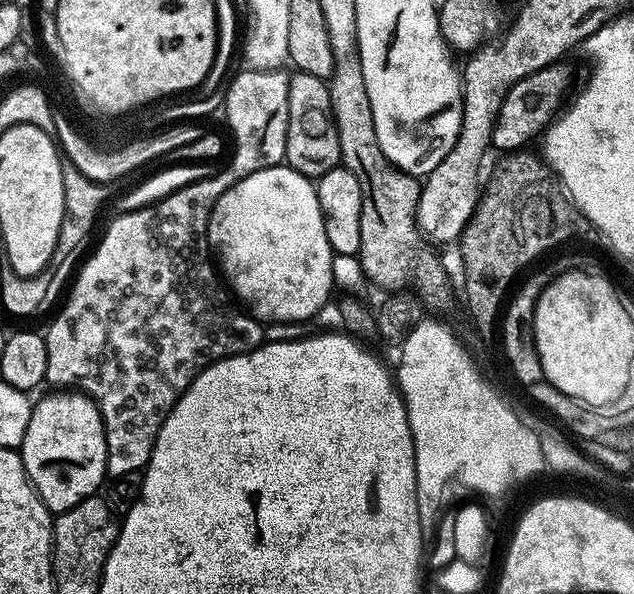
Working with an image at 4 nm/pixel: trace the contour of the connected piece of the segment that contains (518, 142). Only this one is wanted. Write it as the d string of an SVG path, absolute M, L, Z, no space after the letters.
M565 62L548 64L543 70L520 80L505 96L503 106L497 115L493 131L493 148L502 148L500 151L508 154L514 150L524 149L528 145L525 143L535 139L537 135L538 139L548 129L554 117L562 111L568 92L569 68Z

